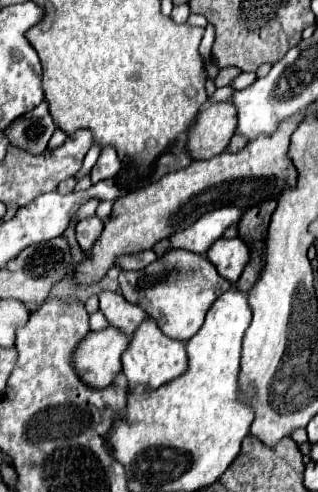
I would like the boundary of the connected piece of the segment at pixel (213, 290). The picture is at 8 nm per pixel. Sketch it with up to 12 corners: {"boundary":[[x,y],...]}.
{"boundary":[[205,255],[153,261],[147,315],[187,343],[231,283]]}

